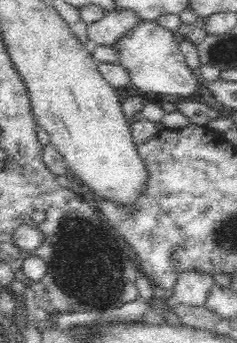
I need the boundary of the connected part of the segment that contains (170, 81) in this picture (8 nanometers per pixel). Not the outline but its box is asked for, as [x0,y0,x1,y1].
[113,20,200,97]

